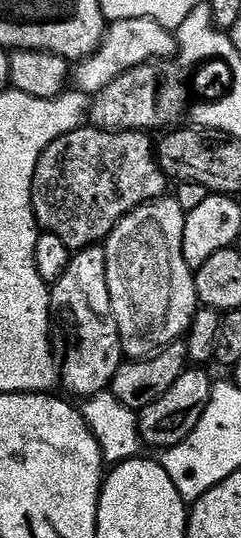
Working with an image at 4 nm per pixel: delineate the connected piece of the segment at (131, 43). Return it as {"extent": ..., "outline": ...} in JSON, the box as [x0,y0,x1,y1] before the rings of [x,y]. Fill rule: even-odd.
{"extent":[72,18,176,95],"outline":[[[128,18],[110,22],[97,50],[73,67],[72,82],[83,94],[96,95],[112,80],[145,62],[166,60],[175,53],[176,38],[171,30],[151,18]]]}

